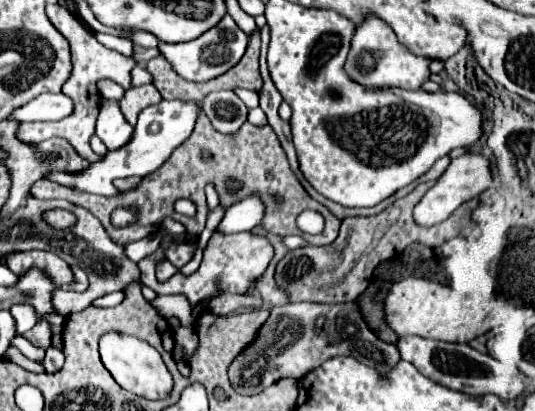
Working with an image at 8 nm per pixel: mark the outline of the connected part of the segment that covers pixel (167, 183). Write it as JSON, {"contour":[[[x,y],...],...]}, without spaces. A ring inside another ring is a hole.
{"contour":[[[256,28],[256,34],[252,34],[252,38],[248,40],[248,50],[244,52],[244,58],[234,66],[230,68],[228,72],[224,72],[224,76],[218,76],[214,80],[208,80],[208,82],[202,82],[202,84],[196,84],[192,82],[192,100],[194,104],[198,106],[198,120],[196,120],[196,126],[194,126],[194,132],[190,134],[190,138],[186,138],[180,146],[178,146],[178,156],[170,156],[158,170],[154,170],[152,174],[144,176],[136,188],[132,190],[126,190],[126,192],[120,192],[118,196],[100,196],[96,194],[90,194],[86,192],[78,192],[76,189],[68,188],[60,184],[49,180],[39,180],[31,188],[31,195],[36,198],[64,198],[64,200],[72,200],[76,204],[80,204],[82,208],[86,208],[88,212],[96,214],[96,218],[102,222],[102,226],[106,228],[108,236],[118,244],[118,246],[128,246],[130,242],[136,242],[140,238],[146,238],[146,236],[152,236],[160,230],[162,226],[162,220],[164,218],[174,218],[178,222],[182,222],[188,230],[188,234],[192,236],[200,236],[200,232],[204,230],[206,226],[206,216],[208,216],[208,204],[206,204],[206,192],[204,188],[208,184],[212,184],[220,196],[220,206],[224,208],[230,208],[232,204],[248,198],[248,196],[262,196],[264,204],[266,204],[266,212],[264,212],[264,218],[260,222],[260,228],[264,228],[266,232],[272,232],[272,234],[278,234],[278,236],[286,236],[286,234],[298,234],[302,236],[308,244],[316,244],[316,246],[326,246],[326,244],[332,244],[334,238],[338,236],[338,228],[340,228],[340,220],[336,216],[332,216],[328,212],[328,208],[324,208],[322,204],[316,204],[308,194],[306,190],[302,188],[302,184],[298,182],[298,178],[292,174],[290,166],[288,166],[288,160],[286,160],[286,154],[280,146],[280,140],[278,136],[274,134],[274,130],[270,126],[252,126],[252,124],[246,124],[240,128],[240,132],[232,138],[228,136],[222,136],[218,134],[212,124],[208,122],[206,114],[202,112],[202,100],[206,94],[214,92],[214,90],[234,90],[234,88],[246,88],[246,90],[254,90],[254,92],[260,92],[262,88],[262,76],[260,76],[260,70],[258,70],[258,56],[260,56],[260,28]],[[202,150],[210,150],[214,160],[212,162],[204,162],[200,158],[200,152]],[[226,178],[238,178],[244,182],[244,188],[238,192],[238,194],[228,194],[224,182]],[[272,194],[280,194],[284,198],[282,206],[276,206],[272,202]],[[178,198],[190,198],[194,202],[198,202],[198,214],[196,218],[186,218],[182,214],[176,214],[174,212],[174,202]],[[118,206],[140,206],[144,212],[140,216],[140,222],[138,224],[132,224],[132,226],[126,226],[126,228],[114,228],[110,224],[110,212]],[[302,210],[316,210],[324,216],[326,220],[326,234],[320,234],[320,236],[308,236],[308,234],[302,234],[298,228],[296,228],[296,216],[302,212]]]}

